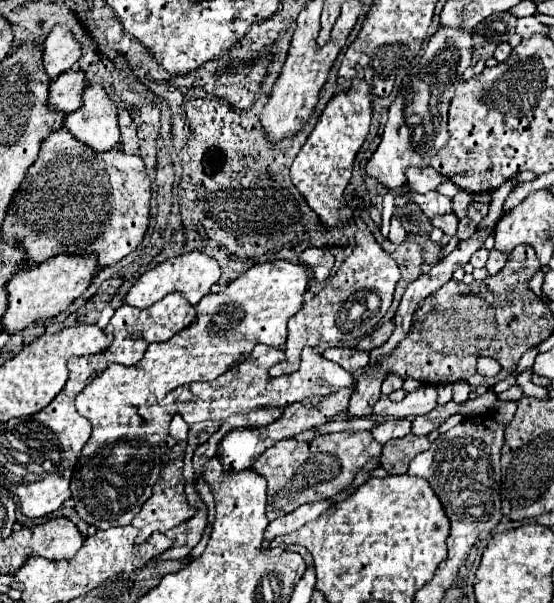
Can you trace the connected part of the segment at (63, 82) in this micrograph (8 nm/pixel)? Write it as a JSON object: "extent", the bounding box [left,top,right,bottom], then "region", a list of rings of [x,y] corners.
{"extent":[49,69,85,113],"region":[[[69,69],[59,75],[49,87],[49,109],[73,113],[81,107],[81,93],[85,89],[85,75],[79,69]]]}

